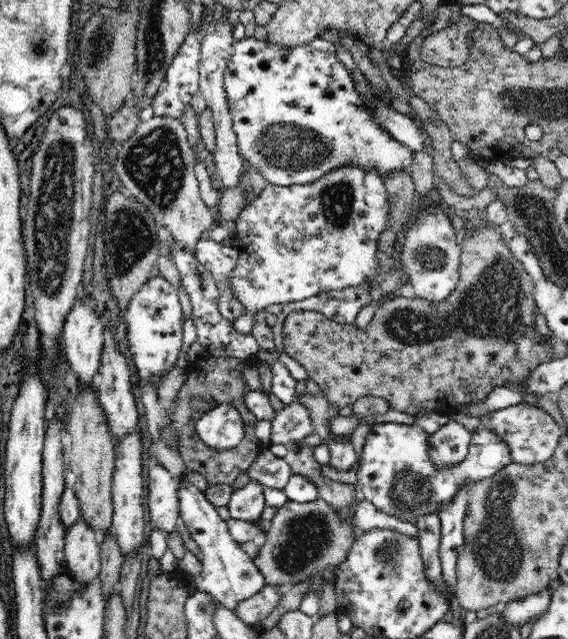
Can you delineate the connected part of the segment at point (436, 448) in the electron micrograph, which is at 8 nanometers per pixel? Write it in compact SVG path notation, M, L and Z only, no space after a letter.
M451 421L445 426L441 426L438 432L433 435L430 434L430 458L437 469L454 465L458 462L463 462L463 459L467 458L468 451L471 445L472 435L469 433L463 425Z

